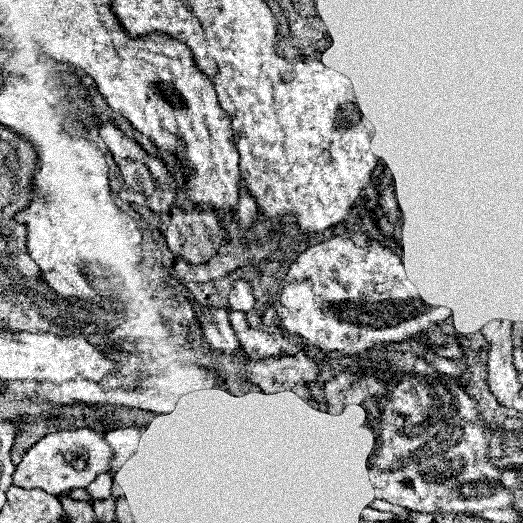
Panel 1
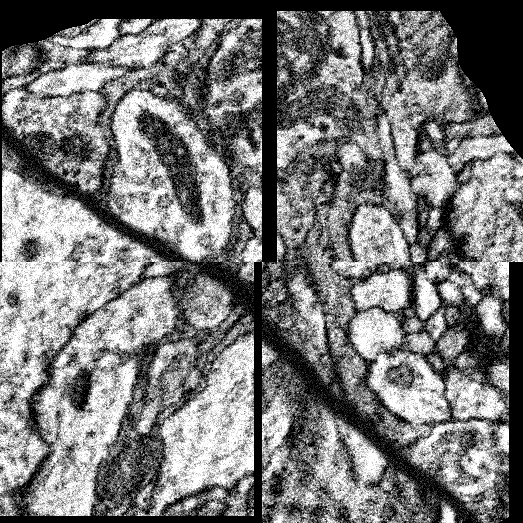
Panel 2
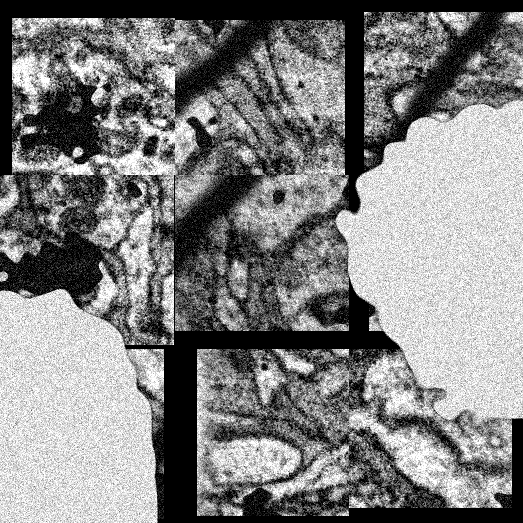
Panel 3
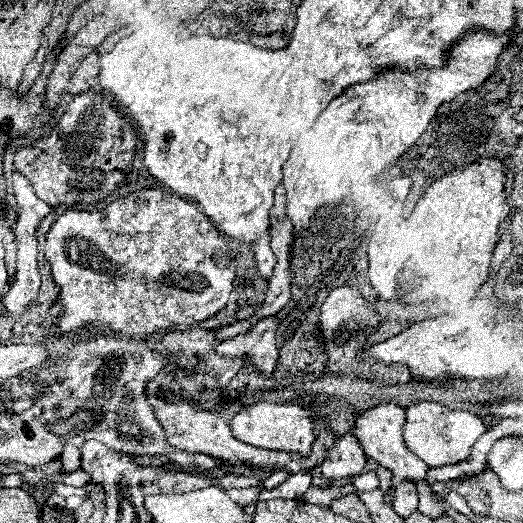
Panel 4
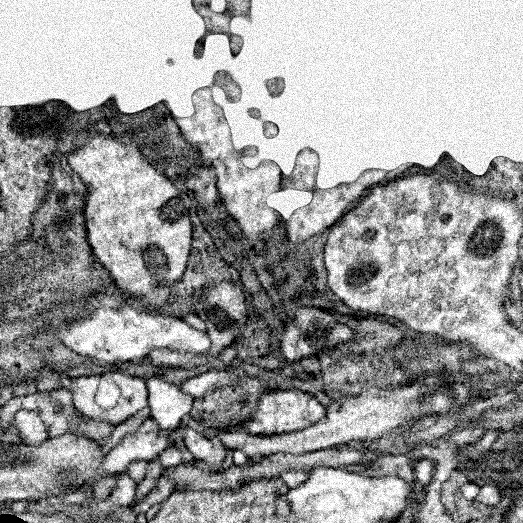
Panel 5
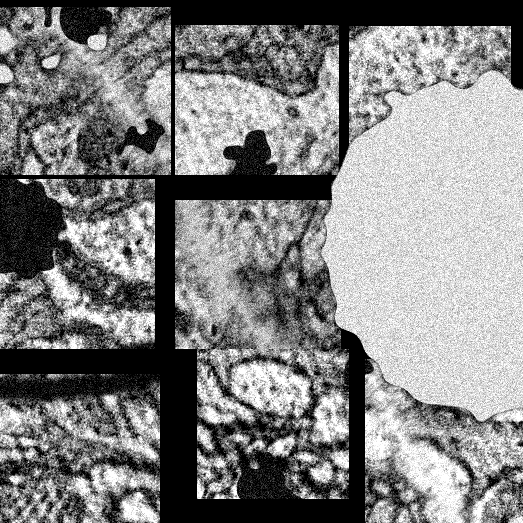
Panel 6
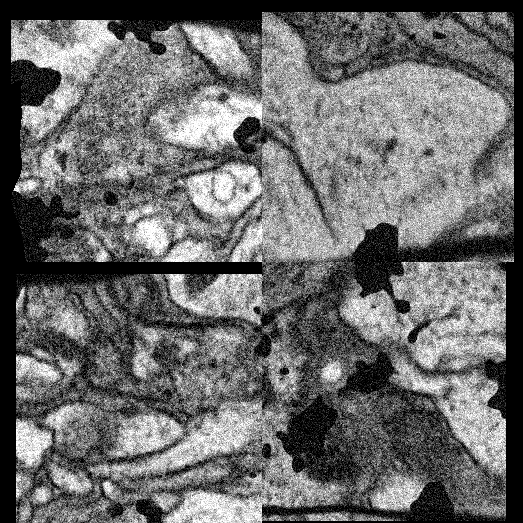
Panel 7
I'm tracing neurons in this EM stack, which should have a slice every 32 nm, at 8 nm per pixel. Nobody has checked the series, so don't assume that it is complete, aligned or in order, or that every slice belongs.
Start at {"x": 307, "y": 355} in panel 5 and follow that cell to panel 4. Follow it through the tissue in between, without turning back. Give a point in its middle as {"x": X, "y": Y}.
{"x": 257, "y": 347}

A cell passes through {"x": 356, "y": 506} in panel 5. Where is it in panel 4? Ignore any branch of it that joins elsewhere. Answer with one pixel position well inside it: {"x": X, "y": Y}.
{"x": 177, "y": 517}

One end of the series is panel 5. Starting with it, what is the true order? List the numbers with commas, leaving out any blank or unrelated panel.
5, 7, 4, 3, 6, 2, 1

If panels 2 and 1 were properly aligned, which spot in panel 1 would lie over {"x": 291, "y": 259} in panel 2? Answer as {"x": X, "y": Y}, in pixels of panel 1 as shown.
{"x": 242, "y": 363}

